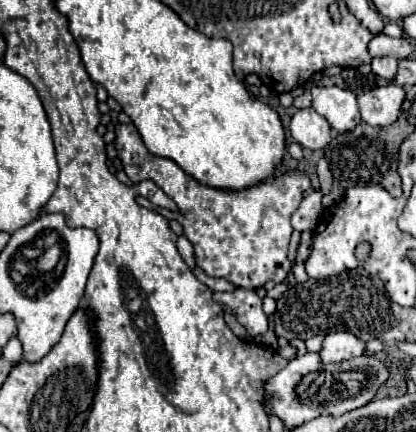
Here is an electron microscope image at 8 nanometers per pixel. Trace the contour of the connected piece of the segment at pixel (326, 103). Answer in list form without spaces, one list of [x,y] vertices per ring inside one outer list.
[[[315,86],[311,106],[325,116],[337,132],[353,130],[361,122],[355,94],[339,86]]]

